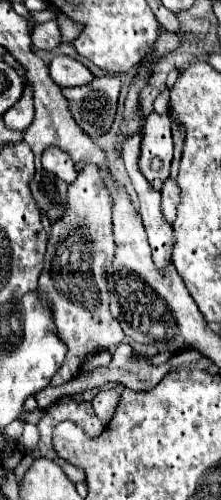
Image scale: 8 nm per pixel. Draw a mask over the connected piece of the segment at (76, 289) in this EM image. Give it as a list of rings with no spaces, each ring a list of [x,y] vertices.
[[[86,165],[78,173],[76,181],[68,185],[68,199],[64,205],[64,213],[50,227],[50,239],[48,239],[48,247],[44,255],[44,269],[38,279],[40,299],[50,307],[56,335],[68,349],[62,367],[58,369],[56,377],[50,381],[52,387],[74,379],[80,373],[80,365],[92,351],[116,347],[124,341],[120,323],[108,311],[110,297],[108,297],[108,287],[106,287],[106,277],[108,277],[106,271],[114,261],[114,249],[116,245],[114,245],[114,235],[112,235],[112,193],[108,191],[104,183],[104,177],[98,165]]]

